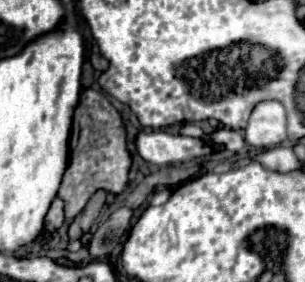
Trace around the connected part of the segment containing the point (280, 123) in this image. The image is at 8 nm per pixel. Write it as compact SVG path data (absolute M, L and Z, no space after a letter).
M260 102L244 130L244 138L256 148L274 148L286 140L286 110L280 102Z

